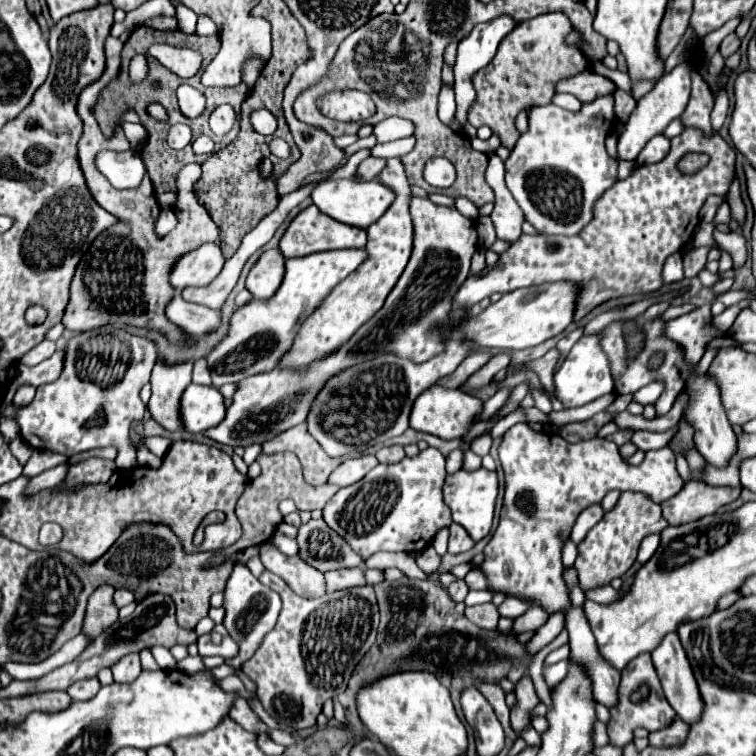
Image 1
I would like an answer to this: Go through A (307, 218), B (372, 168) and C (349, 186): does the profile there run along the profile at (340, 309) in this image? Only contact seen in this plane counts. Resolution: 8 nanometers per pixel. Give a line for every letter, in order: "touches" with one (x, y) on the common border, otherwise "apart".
A: touches (366, 238)
B: touches (382, 170)
C: touches (388, 206)

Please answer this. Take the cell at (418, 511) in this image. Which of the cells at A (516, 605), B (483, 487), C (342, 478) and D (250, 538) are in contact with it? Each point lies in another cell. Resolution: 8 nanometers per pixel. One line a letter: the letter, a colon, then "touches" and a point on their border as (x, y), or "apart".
A: apart
B: touches (443, 499)
C: touches (361, 478)
D: touches (331, 498)

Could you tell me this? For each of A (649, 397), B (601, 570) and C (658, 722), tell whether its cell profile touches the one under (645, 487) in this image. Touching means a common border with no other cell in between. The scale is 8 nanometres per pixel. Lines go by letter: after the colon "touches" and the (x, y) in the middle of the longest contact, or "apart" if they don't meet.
A: apart
B: touches (643, 494)
C: touches (617, 691)

